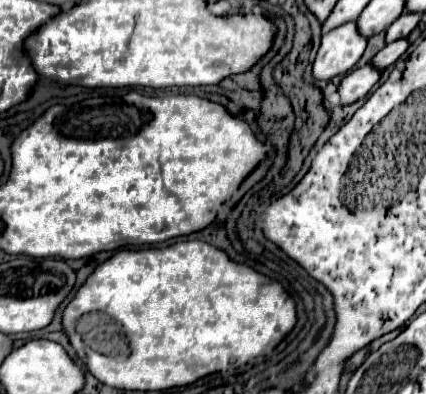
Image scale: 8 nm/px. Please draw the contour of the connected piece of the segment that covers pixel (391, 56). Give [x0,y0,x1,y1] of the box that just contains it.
[369,39,409,71]

